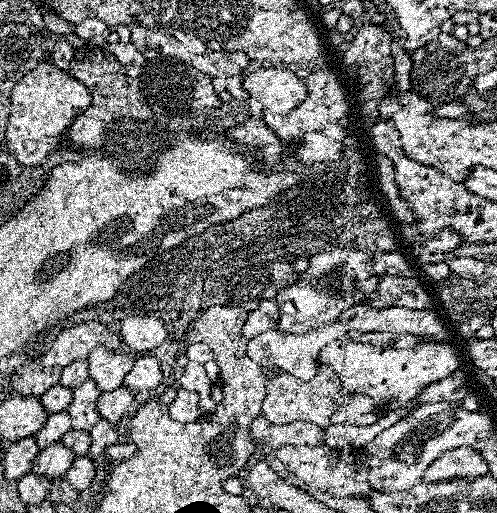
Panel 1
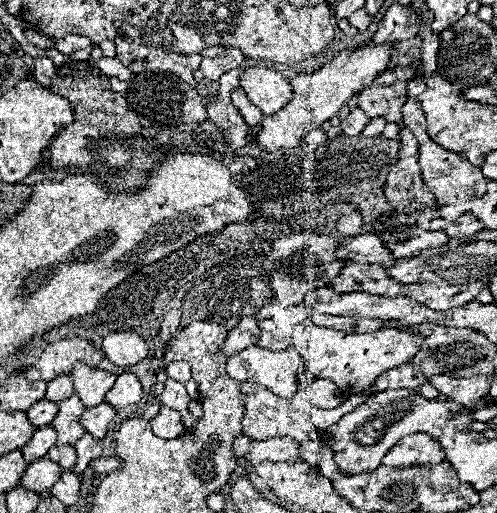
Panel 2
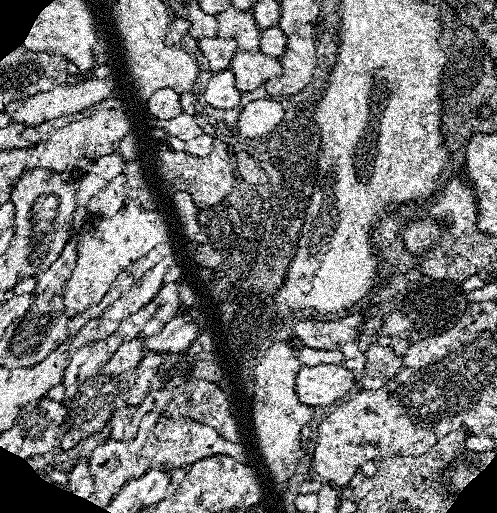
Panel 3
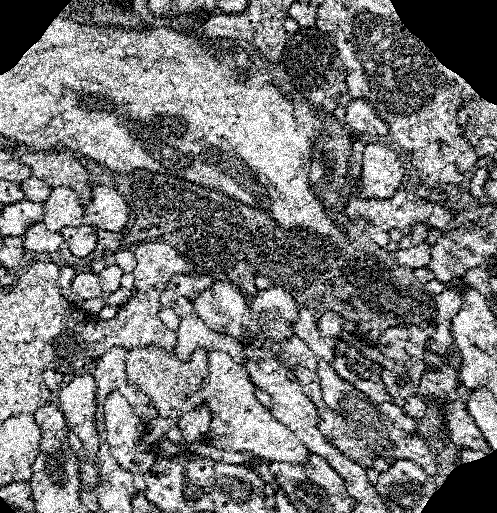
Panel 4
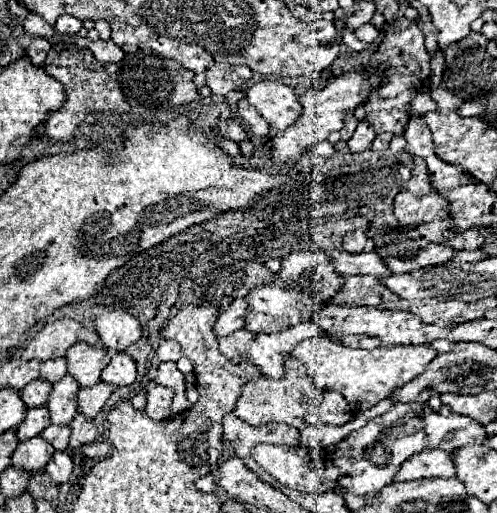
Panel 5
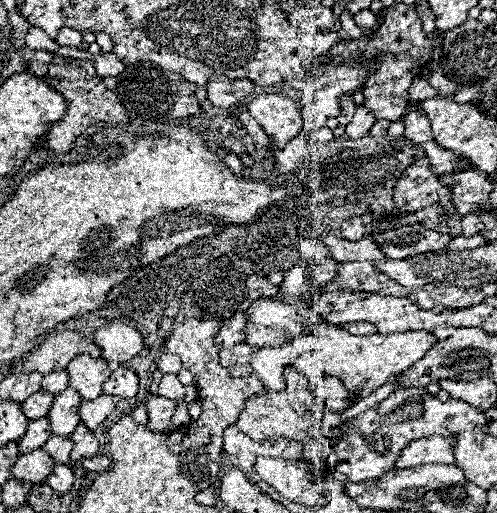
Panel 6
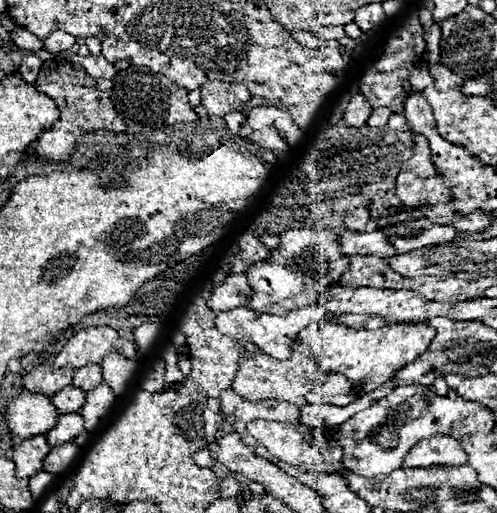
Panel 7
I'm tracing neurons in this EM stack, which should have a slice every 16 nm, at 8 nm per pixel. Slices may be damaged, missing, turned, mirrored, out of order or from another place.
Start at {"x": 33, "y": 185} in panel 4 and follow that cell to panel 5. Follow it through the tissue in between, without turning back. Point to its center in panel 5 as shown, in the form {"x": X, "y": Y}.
{"x": 53, "y": 371}

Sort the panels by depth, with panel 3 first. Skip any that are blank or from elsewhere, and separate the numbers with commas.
3, 2, 1, 7, 5, 6, 4

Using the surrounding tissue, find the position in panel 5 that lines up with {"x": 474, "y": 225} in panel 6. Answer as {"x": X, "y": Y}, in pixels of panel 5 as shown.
{"x": 475, "y": 238}

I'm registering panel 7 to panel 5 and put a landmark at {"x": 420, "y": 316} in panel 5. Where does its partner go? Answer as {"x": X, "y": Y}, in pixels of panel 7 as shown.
{"x": 420, "y": 293}

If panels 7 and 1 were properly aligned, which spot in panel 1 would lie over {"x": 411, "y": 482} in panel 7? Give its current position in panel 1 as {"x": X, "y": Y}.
{"x": 432, "y": 495}

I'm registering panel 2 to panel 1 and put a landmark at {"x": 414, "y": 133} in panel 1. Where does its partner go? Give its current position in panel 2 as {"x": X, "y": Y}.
{"x": 438, "y": 115}

